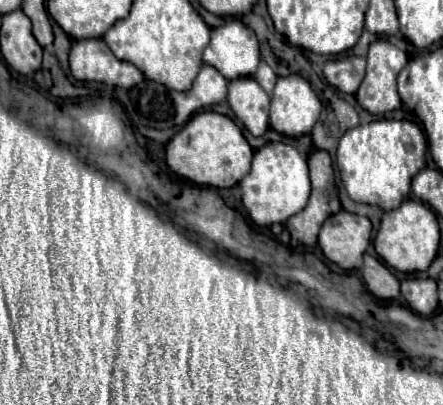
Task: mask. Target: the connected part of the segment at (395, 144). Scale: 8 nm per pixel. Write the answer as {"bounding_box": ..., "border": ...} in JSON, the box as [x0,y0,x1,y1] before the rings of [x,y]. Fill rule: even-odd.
{"bounding_box":[337,120,427,210],"border":[[[373,120],[343,134],[337,148],[337,168],[351,200],[395,210],[411,190],[411,178],[425,168],[427,140],[409,120]]]}

